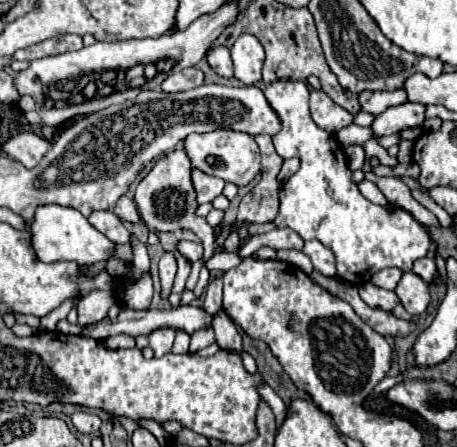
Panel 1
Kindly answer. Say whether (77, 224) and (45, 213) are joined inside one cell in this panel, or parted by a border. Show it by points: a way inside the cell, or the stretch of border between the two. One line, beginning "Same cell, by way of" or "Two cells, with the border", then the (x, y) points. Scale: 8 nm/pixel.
Same cell, by way of (61, 213)

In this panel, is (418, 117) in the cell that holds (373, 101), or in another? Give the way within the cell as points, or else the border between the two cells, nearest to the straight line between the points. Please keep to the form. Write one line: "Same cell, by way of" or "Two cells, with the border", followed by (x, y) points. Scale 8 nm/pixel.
Two cells, with the border (376, 115), (382, 114), (382, 112), (385, 112), (388, 108), (391, 108), (392, 106), (399, 106), (400, 104), (405, 104), (407, 101)

